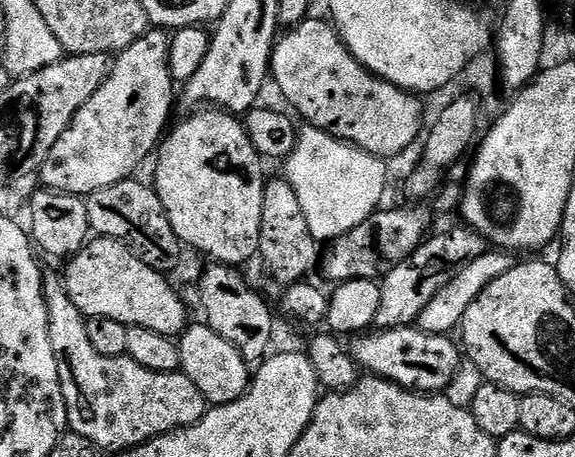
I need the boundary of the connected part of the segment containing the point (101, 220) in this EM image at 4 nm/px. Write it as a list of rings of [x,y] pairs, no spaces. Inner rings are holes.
[[[138,181],[108,184],[108,188],[93,190],[91,194],[85,195],[91,231],[103,238],[114,238],[122,242],[137,258],[144,260],[148,268],[171,272],[177,268],[182,258],[183,244],[176,236],[153,185],[146,183],[145,186]]]

